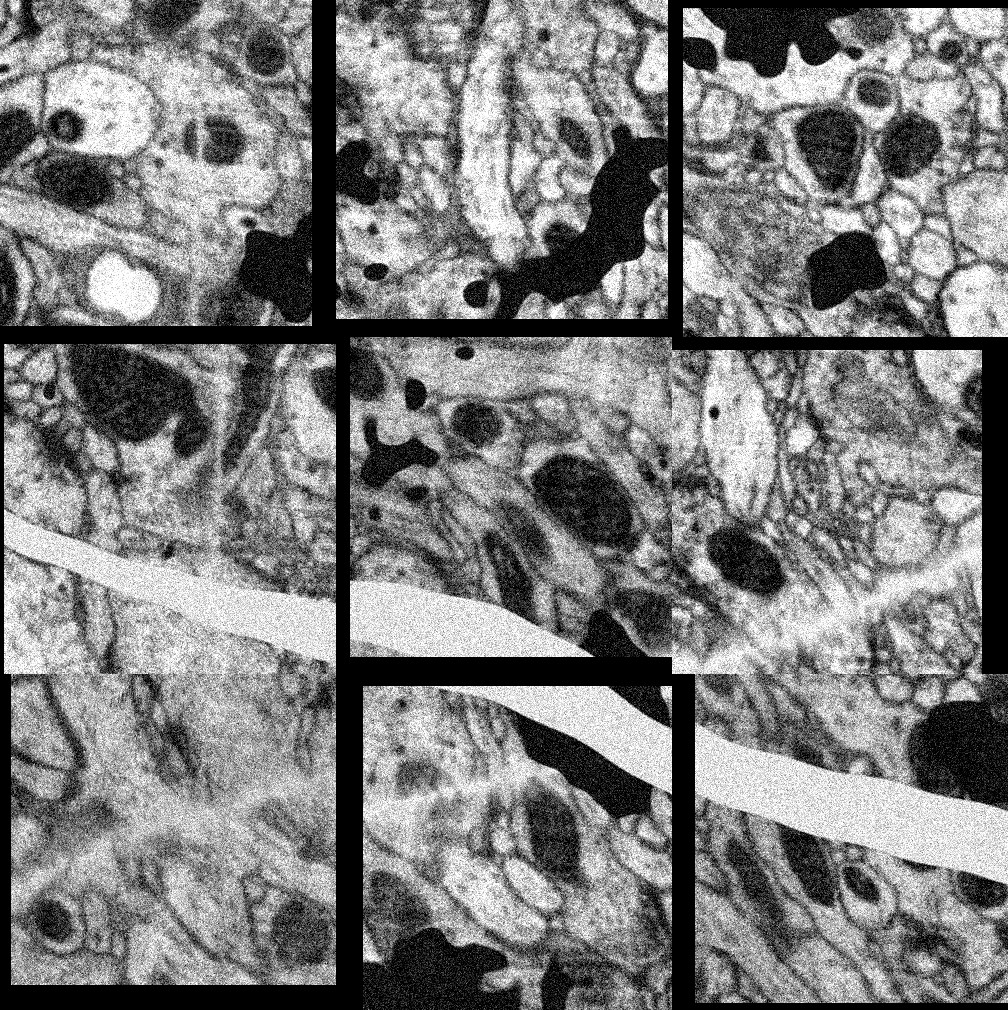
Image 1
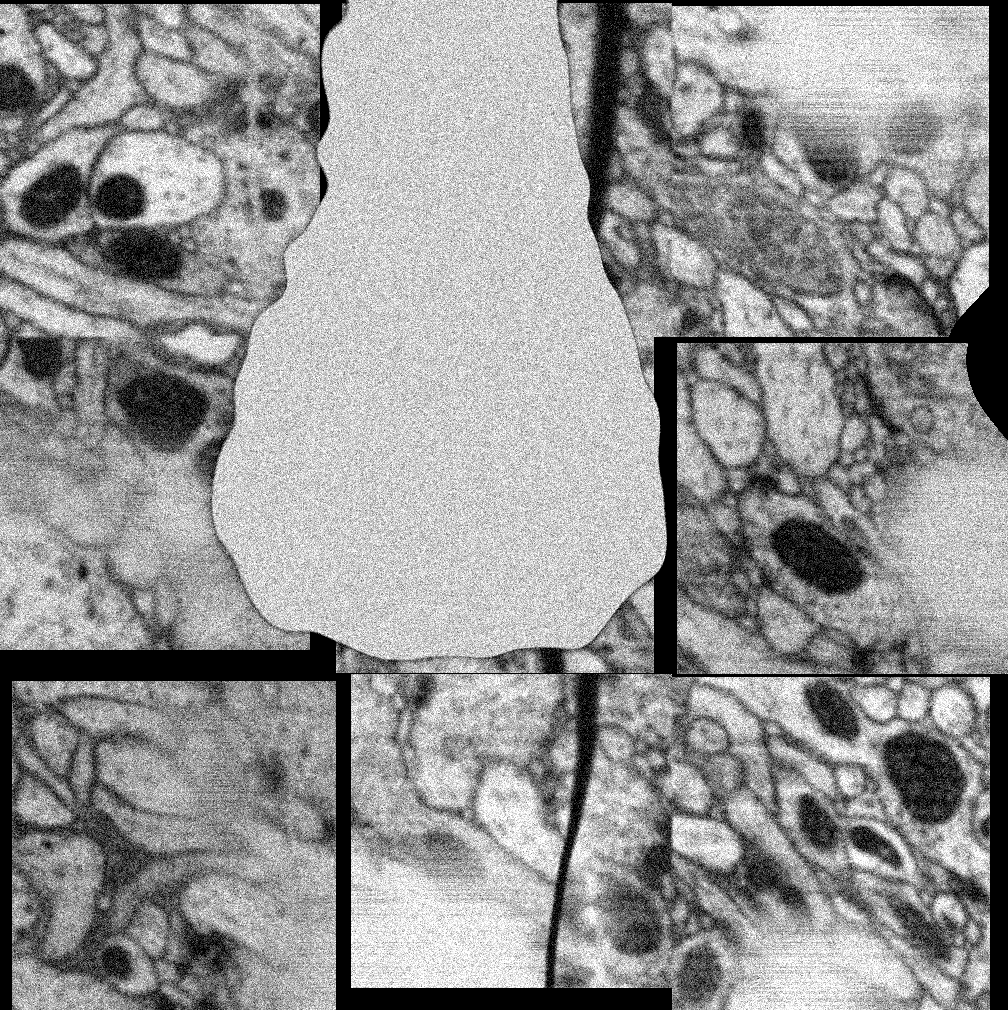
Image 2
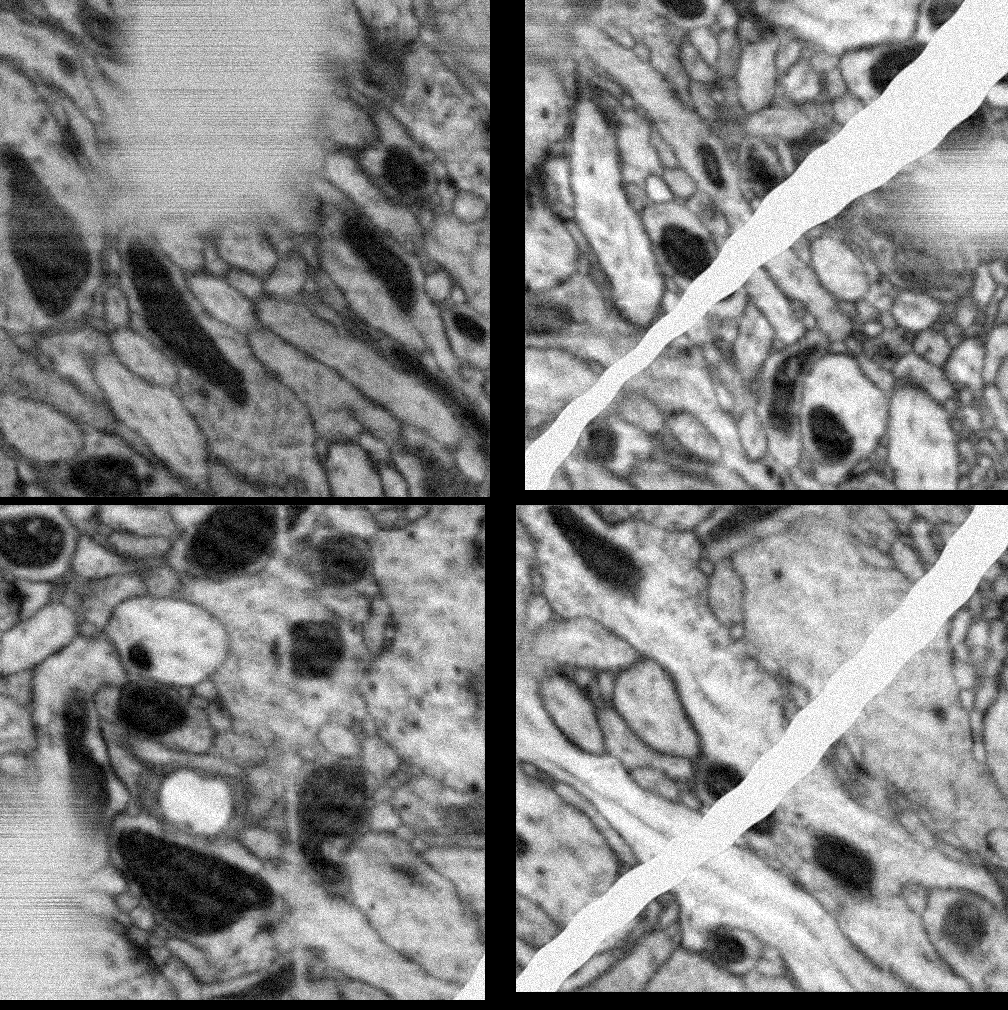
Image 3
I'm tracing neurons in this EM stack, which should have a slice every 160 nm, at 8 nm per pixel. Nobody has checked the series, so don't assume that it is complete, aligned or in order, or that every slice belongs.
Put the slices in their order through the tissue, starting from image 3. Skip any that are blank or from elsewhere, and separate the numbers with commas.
3, 1, 2

